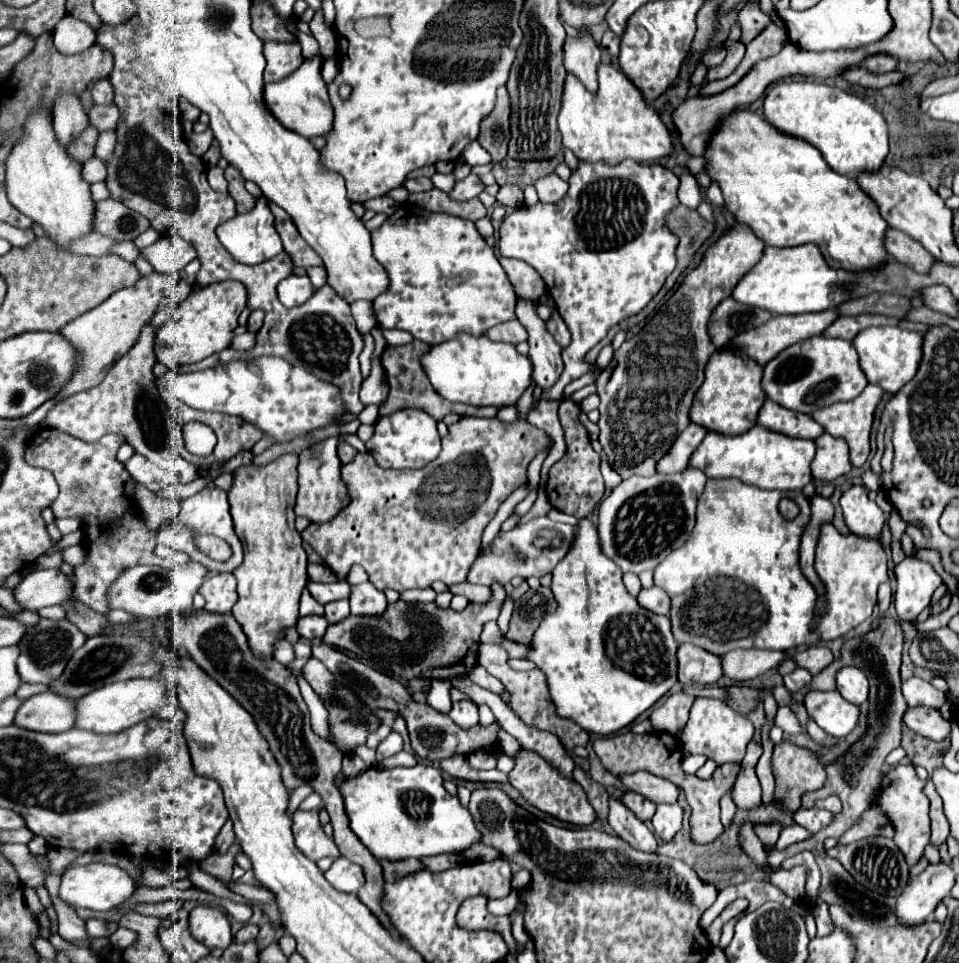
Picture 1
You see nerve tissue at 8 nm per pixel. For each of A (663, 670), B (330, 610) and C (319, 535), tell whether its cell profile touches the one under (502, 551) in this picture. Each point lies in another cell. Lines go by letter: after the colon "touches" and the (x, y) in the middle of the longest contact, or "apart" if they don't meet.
A: touches (567, 551)
B: apart
C: touches (471, 564)

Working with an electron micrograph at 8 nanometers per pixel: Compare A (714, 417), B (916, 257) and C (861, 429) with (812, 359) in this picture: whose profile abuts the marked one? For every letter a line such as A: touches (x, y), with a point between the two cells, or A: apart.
A: touches (762, 383)
B: apart
C: touches (840, 400)

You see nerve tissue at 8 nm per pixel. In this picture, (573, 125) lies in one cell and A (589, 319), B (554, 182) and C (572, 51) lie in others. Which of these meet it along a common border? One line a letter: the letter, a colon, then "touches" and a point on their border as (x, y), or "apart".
A: touches (618, 162)
B: apart
C: touches (583, 83)

